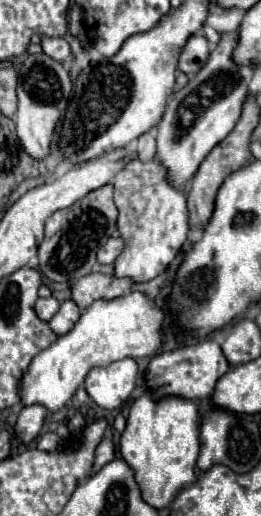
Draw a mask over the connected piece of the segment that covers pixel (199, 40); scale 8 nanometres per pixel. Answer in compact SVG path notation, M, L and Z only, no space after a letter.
M193 35L189 37L189 41L185 43L181 55L179 55L179 69L183 73L197 73L205 61L209 59L209 47L207 47L207 39L203 35Z

